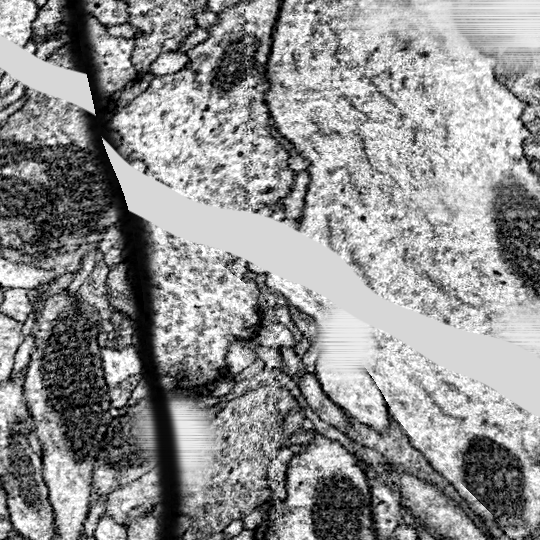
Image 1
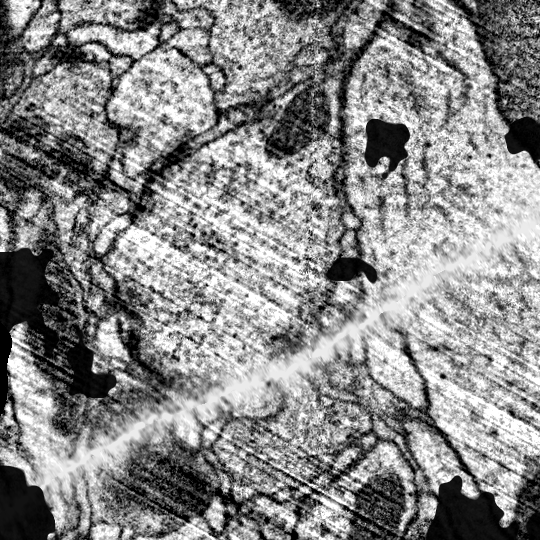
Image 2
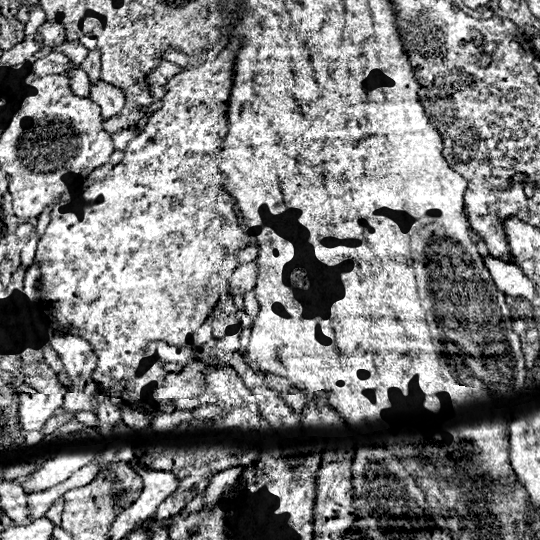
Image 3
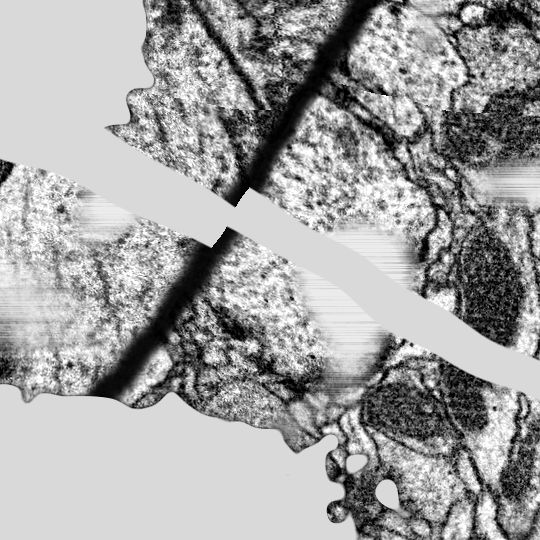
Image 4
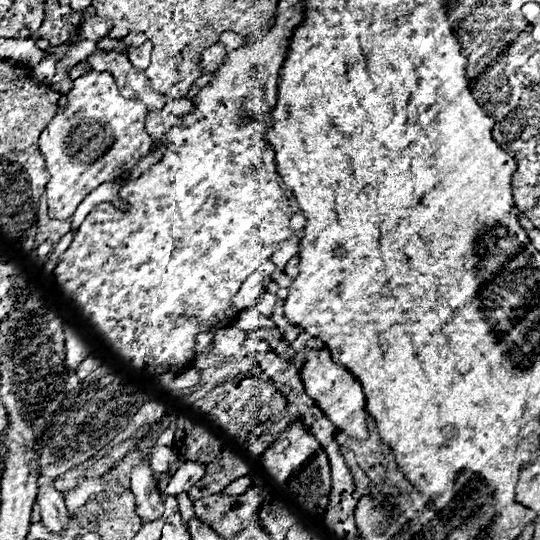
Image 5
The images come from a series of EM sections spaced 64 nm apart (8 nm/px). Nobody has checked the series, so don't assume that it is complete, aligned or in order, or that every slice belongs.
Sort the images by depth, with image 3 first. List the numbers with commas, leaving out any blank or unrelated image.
3, 5, 1, 4, 2

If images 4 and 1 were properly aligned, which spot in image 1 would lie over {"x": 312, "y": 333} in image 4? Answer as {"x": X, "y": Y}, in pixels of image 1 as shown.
{"x": 184, "y": 343}

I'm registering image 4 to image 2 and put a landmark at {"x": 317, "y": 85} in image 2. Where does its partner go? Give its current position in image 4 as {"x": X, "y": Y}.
{"x": 280, "y": 82}

